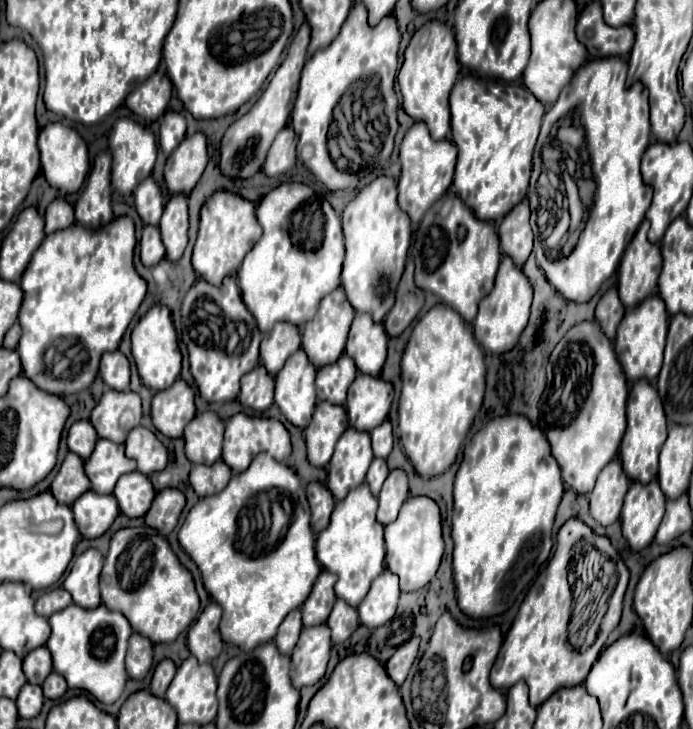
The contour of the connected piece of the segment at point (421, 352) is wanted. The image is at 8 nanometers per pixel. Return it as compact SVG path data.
M450 306L430 308L414 326L402 354L398 434L406 456L422 478L442 474L456 458L484 398L484 352Z

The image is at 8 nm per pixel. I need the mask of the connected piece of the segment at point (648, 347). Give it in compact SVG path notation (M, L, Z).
M654 294L650 296L650 300L642 300L638 308L626 308L626 314L616 334L616 356L630 382L640 380L640 378L654 380L658 376L660 366L662 366L666 330L668 330L668 312L660 296Z

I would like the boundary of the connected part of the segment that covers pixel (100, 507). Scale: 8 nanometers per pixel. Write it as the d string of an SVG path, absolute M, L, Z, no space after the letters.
M88 490L72 504L72 512L80 534L84 538L98 538L110 528L120 508L112 494L102 496L94 490Z

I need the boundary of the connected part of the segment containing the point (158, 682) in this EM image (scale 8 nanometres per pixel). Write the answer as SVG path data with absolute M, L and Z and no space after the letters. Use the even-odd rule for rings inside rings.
M164 658L164 660L158 662L158 666L154 668L154 674L152 674L152 682L150 682L150 690L152 690L154 696L164 698L166 688L174 678L174 672L176 672L176 666L174 666L172 660Z

